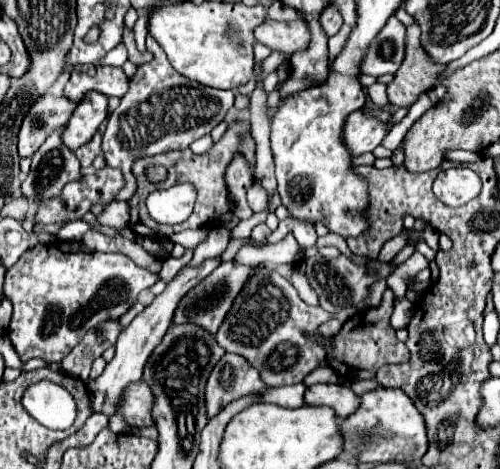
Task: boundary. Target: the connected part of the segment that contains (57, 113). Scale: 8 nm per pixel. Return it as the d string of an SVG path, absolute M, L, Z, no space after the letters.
M44 93L42 97L38 97L30 105L18 133L20 157L32 157L38 151L38 147L46 141L46 137L54 129L58 129L58 125L68 123L74 107L76 103L64 95Z

